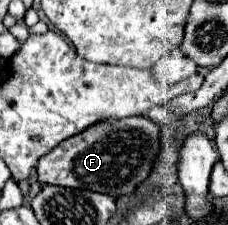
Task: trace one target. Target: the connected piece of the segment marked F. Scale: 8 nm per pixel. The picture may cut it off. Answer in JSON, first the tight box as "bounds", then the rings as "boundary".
{"bounds":[38,116,162,198],"boundary":[[[128,116],[118,120],[102,120],[74,138],[60,142],[38,162],[38,180],[56,186],[84,188],[102,192],[112,198],[130,196],[138,184],[142,184],[162,152],[162,126],[146,116]]]}

